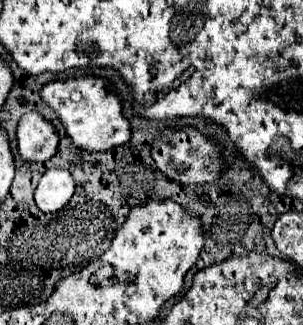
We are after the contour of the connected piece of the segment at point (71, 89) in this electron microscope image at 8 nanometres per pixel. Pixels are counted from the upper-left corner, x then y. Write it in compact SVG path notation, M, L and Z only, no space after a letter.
M75 77L67 81L53 81L43 85L39 95L57 113L59 121L65 127L65 133L81 151L109 151L131 139L129 123L121 115L121 101L111 89L103 87L101 77Z

